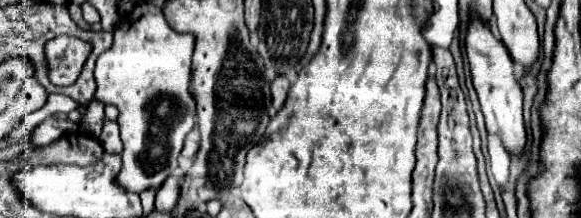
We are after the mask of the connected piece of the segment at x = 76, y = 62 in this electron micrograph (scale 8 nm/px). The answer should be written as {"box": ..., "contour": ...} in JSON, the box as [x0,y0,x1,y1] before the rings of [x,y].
{"box":[45,37,91,85],"contour":[[[55,37],[45,47],[49,59],[49,77],[55,85],[71,85],[81,75],[83,63],[91,53],[91,43],[77,37]]]}

